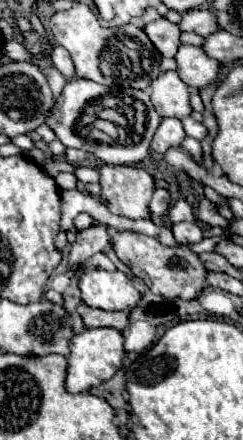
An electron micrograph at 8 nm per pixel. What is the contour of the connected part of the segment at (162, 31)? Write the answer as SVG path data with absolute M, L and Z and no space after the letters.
M165 18L157 20L157 22L151 22L151 24L145 24L143 30L147 32L149 40L155 44L157 52L165 58L173 58L177 48L179 48L179 28L177 24L171 24L167 22Z

